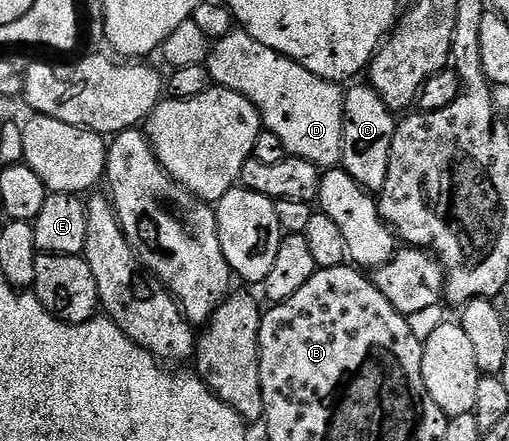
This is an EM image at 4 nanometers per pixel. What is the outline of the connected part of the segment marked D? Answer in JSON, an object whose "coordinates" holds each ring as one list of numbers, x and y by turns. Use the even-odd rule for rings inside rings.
{"coordinates":[[232,30,225,38,214,41,211,53,207,55,207,69,211,75,212,85,228,88,253,102,259,112,262,127,277,134,289,156,308,160,320,170,340,167,343,163,343,93,344,89,336,81,326,80,301,66,298,60,281,56,269,46,261,46,257,38,248,32]]}

